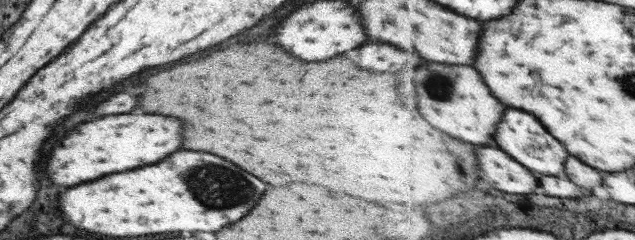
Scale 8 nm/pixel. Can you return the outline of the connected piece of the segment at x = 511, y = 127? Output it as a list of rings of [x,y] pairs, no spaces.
[[[507,109],[505,121],[501,121],[501,129],[497,129],[497,143],[507,155],[538,175],[559,176],[565,173],[565,161],[569,157],[567,149],[541,125],[535,115],[529,115],[521,109]]]

